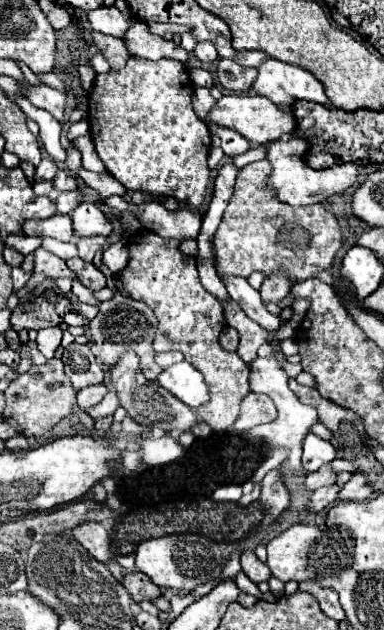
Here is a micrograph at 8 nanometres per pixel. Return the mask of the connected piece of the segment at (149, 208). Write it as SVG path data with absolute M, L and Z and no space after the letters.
M108 197L104 201L108 207L112 207L116 213L132 213L140 219L144 229L150 229L152 233L158 233L160 237L182 237L182 239L198 239L200 227L202 227L202 211L198 209L180 209L176 213L168 211L160 203L128 203L122 197Z

